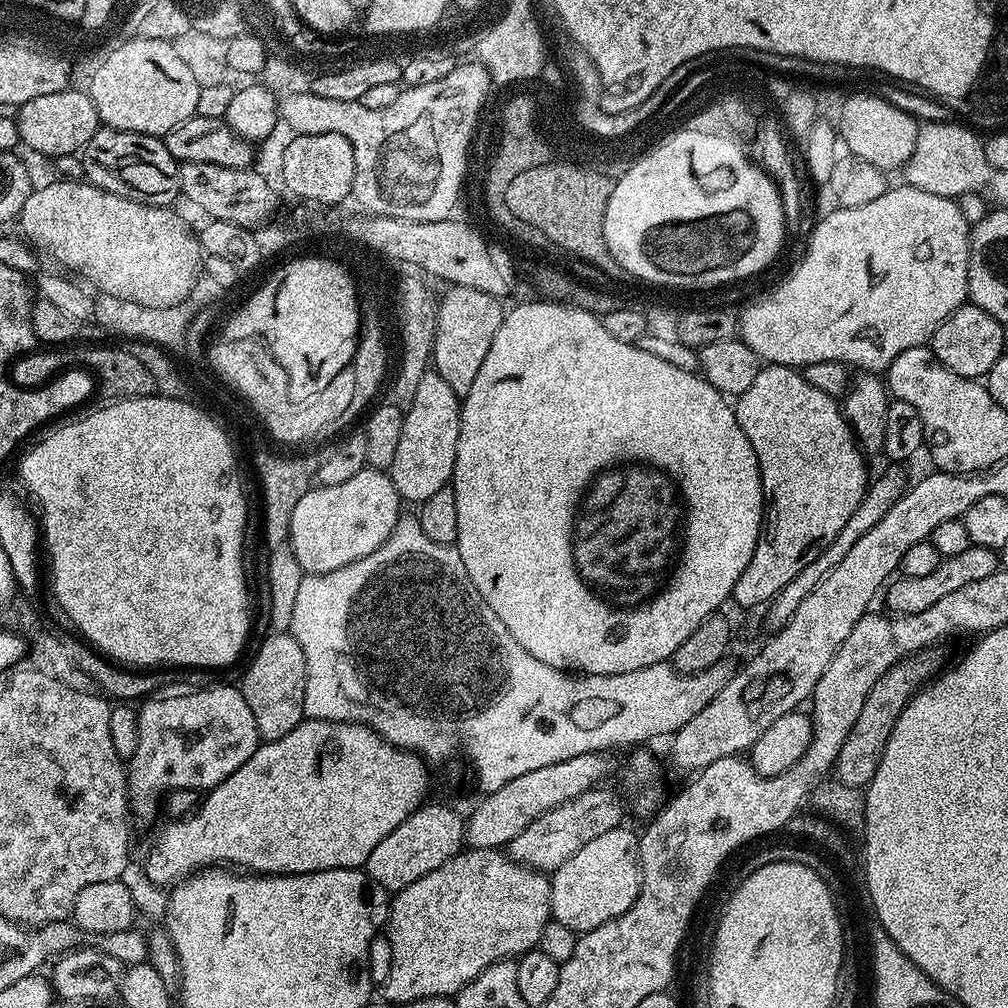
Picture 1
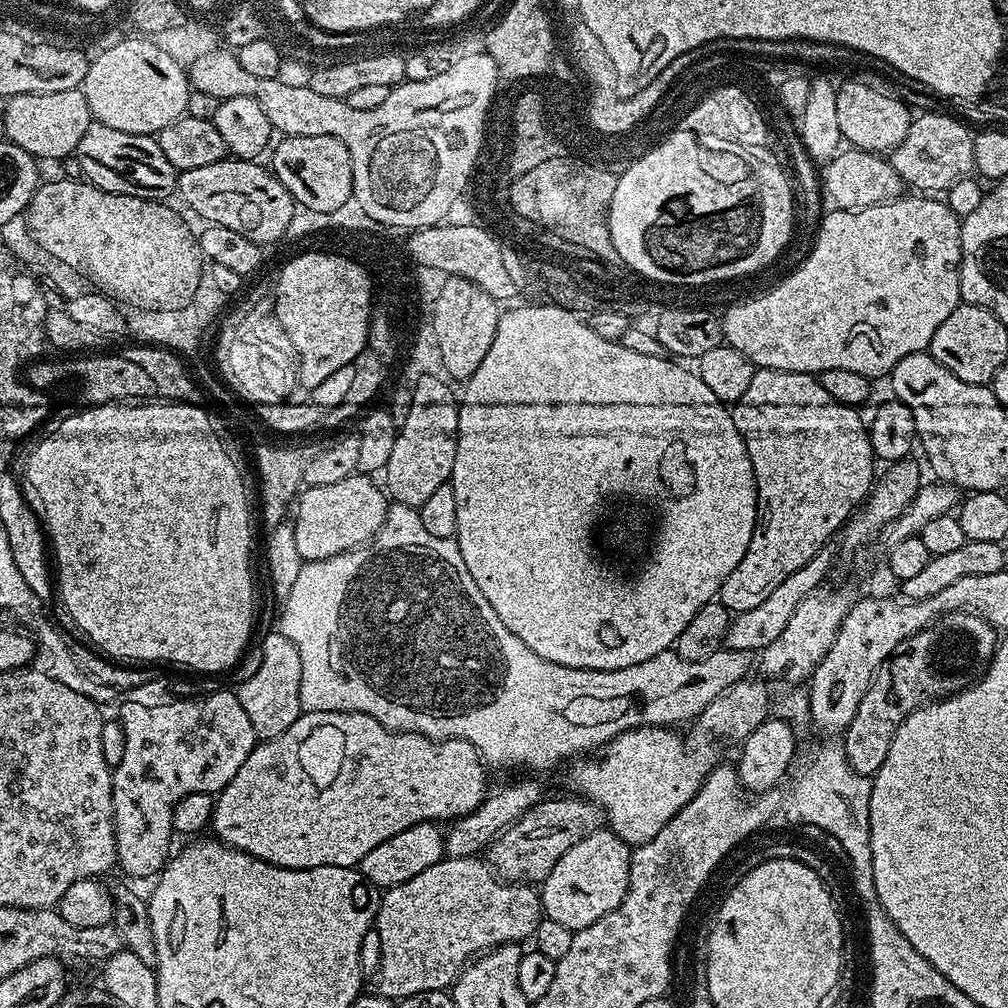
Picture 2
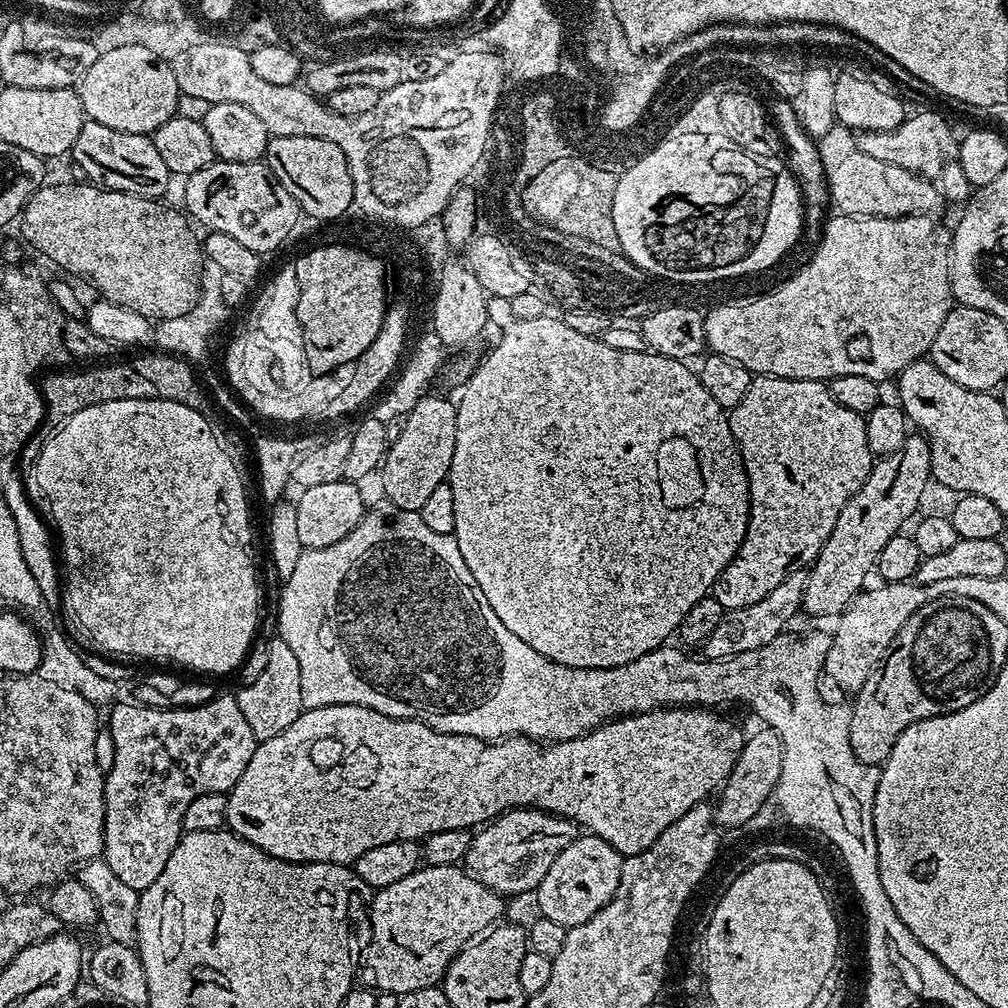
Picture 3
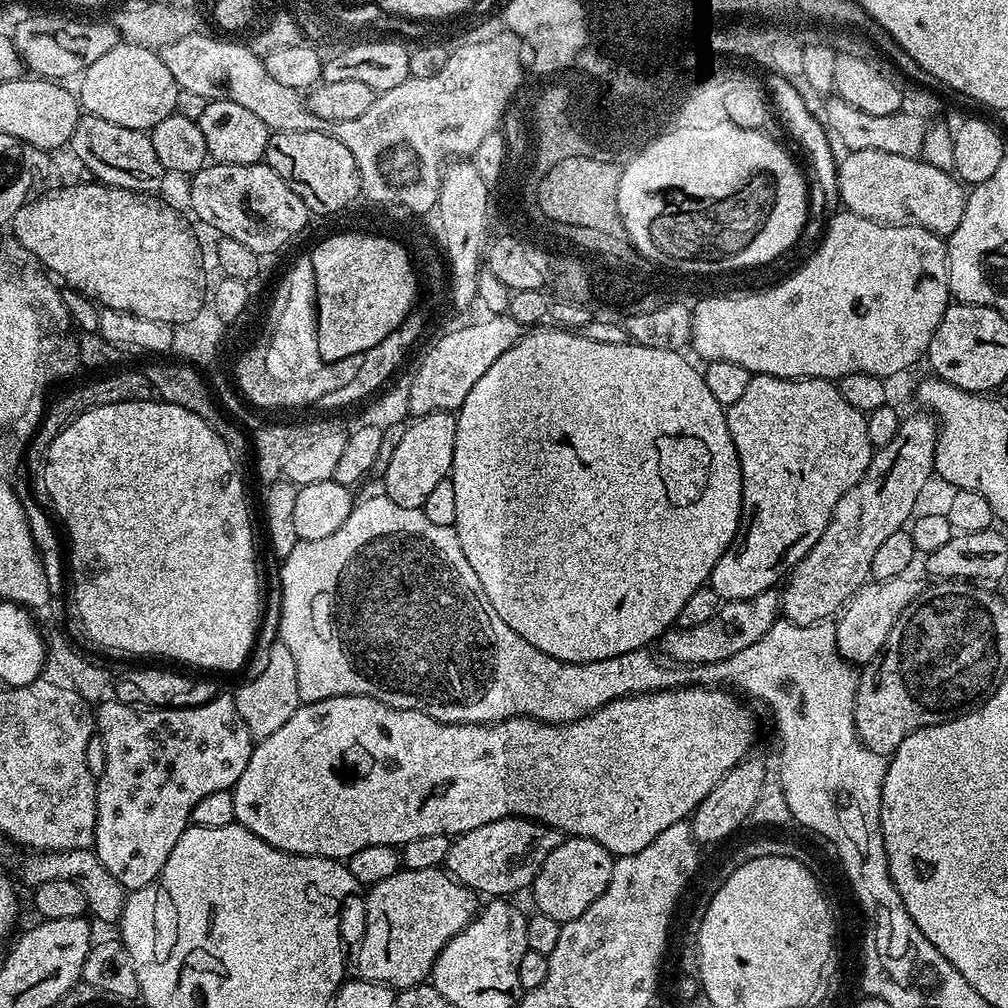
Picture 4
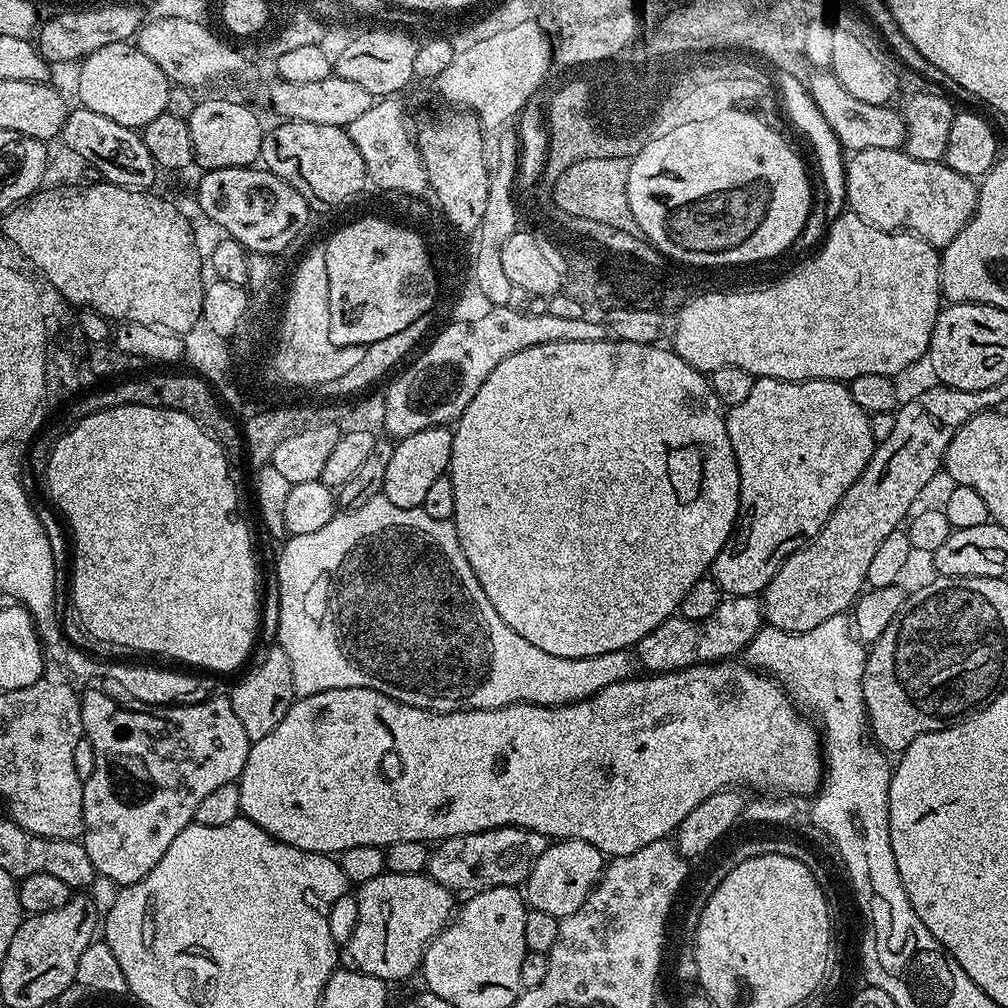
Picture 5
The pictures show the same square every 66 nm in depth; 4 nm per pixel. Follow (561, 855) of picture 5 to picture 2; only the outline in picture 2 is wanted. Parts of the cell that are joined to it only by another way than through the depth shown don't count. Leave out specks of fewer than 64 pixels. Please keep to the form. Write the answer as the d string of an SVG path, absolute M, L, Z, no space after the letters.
M601 826L596 831L591 832L582 842L574 842L562 858L558 858L558 863L554 865L554 870L539 885L540 907L543 915L549 920L559 922L566 926L571 932L582 930L598 918L610 914L626 898L628 893L628 883L630 882L630 862L632 861L633 849L618 834L614 834L612 829L607 826Z

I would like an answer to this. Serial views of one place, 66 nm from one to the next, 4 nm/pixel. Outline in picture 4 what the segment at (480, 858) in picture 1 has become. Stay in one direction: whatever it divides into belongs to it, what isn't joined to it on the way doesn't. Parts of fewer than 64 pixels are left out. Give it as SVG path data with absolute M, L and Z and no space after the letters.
M443 867L430 870L404 868L390 874L390 878L382 878L382 882L371 885L367 892L368 897L364 900L364 937L356 952L356 964L360 967L359 975L363 979L387 984L393 990L423 985L431 977L434 962L446 942L459 934L478 911L477 893L459 884Z

